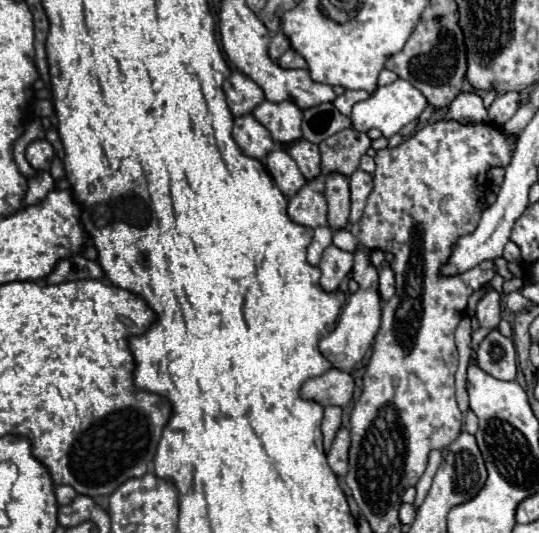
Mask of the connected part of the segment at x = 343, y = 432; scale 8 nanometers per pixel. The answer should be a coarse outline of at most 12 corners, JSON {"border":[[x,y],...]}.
{"border":[[340,428],[328,450],[328,464],[344,476],[348,468],[350,432]]}

